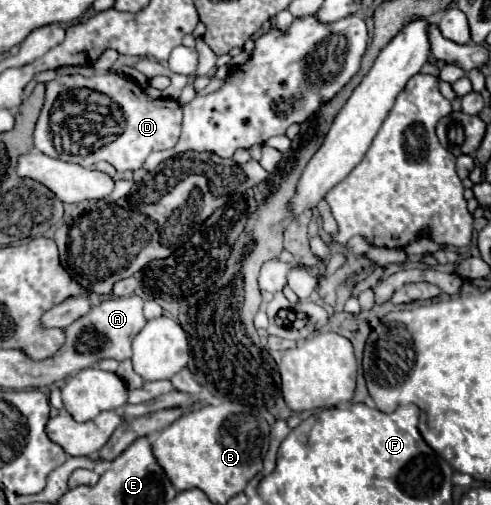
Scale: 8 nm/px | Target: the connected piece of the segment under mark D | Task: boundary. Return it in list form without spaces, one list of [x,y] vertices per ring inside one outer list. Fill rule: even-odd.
[[[102,73],[102,75],[92,75],[92,77],[82,77],[82,75],[64,75],[64,77],[56,77],[54,81],[46,83],[46,103],[42,107],[42,113],[38,117],[34,129],[34,145],[56,159],[66,159],[64,151],[58,151],[54,147],[54,139],[52,139],[52,129],[50,129],[50,111],[58,99],[58,95],[70,91],[70,89],[92,89],[98,91],[106,97],[110,97],[116,105],[120,105],[120,109],[124,111],[124,119],[126,125],[122,129],[120,135],[116,135],[116,139],[104,147],[100,147],[98,151],[84,151],[82,157],[78,155],[70,155],[68,159],[78,159],[78,163],[84,163],[82,159],[88,157],[88,161],[84,165],[92,167],[98,161],[108,161],[110,165],[116,167],[116,171],[136,171],[142,167],[144,159],[150,155],[150,151],[160,151],[160,149],[170,149],[176,145],[178,137],[180,137],[180,123],[182,123],[182,107],[178,101],[172,99],[148,99],[148,95],[142,91],[142,87],[136,81],[124,79],[118,73]]]

